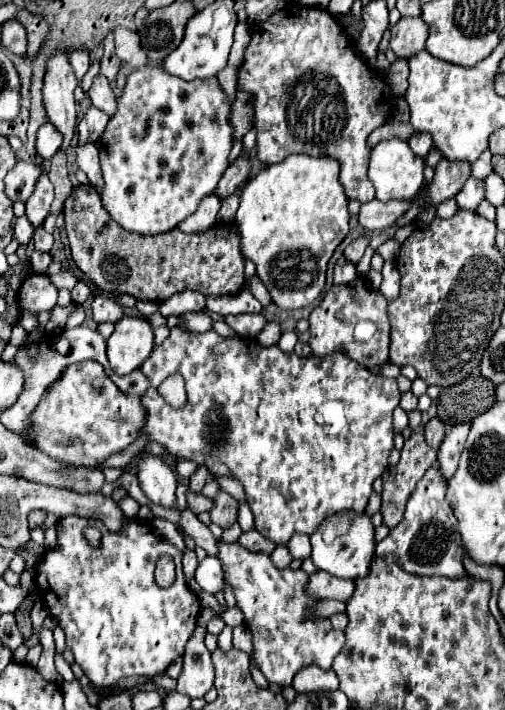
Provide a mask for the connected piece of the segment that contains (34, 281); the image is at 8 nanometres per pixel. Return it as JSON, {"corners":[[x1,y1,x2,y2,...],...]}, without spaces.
{"corners":[[30,273,20,291,20,309,22,311,34,311,34,313,42,313,46,309,52,309,56,305,58,299,58,289,56,285,50,281,48,275,44,273]]}

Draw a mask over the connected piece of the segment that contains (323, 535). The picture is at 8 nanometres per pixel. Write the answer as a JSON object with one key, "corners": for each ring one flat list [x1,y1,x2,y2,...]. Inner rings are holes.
{"corners":[[341,511,328,517,318,527,318,531,310,537,310,541,312,541,312,555,310,557,318,569,324,569,324,571,332,573,334,577,358,579,358,577,368,575,368,571,370,571,370,561,374,557,374,525,370,523,370,517,365,513,346,512,350,528,347,533,341,534,337,529,344,512]]}

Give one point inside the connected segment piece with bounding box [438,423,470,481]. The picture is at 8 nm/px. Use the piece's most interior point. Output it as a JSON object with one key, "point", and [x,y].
{"point":[449,452]}

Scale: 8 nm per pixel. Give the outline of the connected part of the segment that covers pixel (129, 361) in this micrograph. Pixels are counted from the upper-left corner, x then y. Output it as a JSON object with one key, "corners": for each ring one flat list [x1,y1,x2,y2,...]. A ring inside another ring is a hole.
{"corners":[[122,317,108,339,108,361,118,375,138,369,154,347,154,333,144,317]]}

